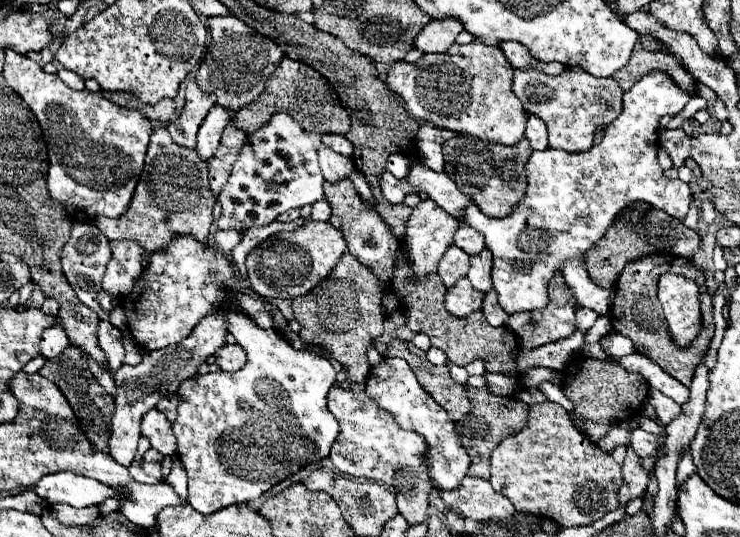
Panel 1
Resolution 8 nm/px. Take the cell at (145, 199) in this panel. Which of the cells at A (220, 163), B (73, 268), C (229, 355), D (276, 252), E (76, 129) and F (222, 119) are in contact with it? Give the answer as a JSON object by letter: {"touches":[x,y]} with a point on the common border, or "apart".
{"A":{"touches":[208,181]},"B":{"touches":[100,230]},"C":"apart","D":"apart","E":{"touches":[135,185]},"F":{"touches":[199,156]}}

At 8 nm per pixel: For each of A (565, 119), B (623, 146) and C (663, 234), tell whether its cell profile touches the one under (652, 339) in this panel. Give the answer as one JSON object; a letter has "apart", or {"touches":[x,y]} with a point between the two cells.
{"A":"apart","B":{"touches":[611,303]},"C":{"touches":[646,256]}}

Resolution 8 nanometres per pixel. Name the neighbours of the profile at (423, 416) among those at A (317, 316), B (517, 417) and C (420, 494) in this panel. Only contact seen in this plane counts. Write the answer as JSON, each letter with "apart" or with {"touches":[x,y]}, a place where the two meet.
{"A":{"touches":[367,374]},"B":{"touches":[464,447]},"C":{"touches":[407,430]}}

